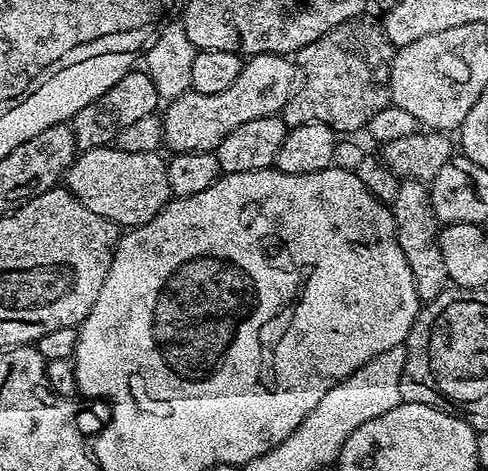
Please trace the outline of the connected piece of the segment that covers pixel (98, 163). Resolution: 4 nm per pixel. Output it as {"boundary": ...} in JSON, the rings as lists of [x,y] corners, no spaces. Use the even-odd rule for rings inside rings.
{"boundary":[[[112,145],[80,151],[68,166],[66,186],[86,209],[98,213],[98,217],[106,217],[124,229],[140,227],[173,198],[170,181],[166,181],[168,165],[162,156],[155,151],[126,153]]]}

